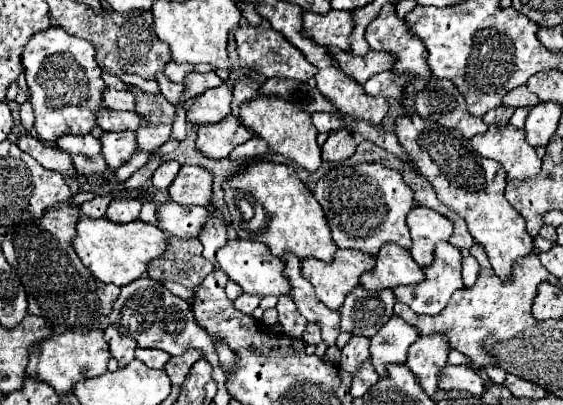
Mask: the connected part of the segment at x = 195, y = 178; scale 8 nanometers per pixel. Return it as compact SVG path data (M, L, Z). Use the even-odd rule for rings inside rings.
M182 166L168 188L168 196L182 206L208 206L212 200L212 174L202 166Z

